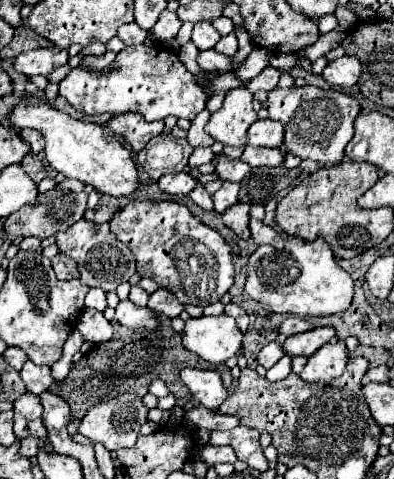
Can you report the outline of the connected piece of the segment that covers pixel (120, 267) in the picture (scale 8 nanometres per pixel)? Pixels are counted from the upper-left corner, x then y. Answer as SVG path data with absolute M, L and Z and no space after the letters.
M80 219L68 231L56 233L56 245L58 245L58 251L62 251L64 255L72 257L78 263L80 281L88 287L104 285L104 291L114 291L120 283L128 281L136 273L134 255L122 241L116 239L116 235L110 231L108 223L96 225L92 221Z

